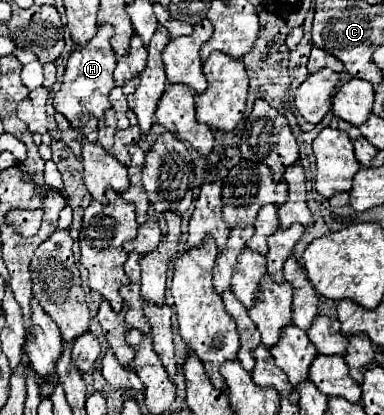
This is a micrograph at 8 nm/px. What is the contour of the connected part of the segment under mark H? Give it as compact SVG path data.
M99 25L97 35L87 45L83 45L83 47L75 45L71 49L71 57L67 61L63 83L61 83L61 89L55 93L53 107L55 107L55 111L63 113L73 127L85 125L87 119L89 119L89 115L93 115L97 119L103 119L105 109L111 107L109 93L115 87L115 83L113 83L115 53L113 53L111 43L109 43L111 35L113 35L111 27Z

